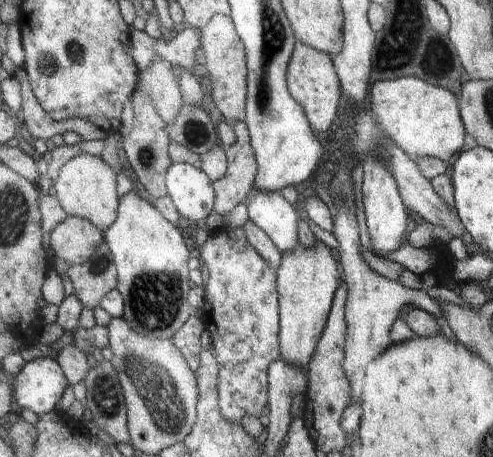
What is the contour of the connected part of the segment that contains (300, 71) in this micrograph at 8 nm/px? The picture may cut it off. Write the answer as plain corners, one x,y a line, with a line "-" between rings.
297,40
293,59
289,63
288,80
290,93
305,109
313,129
318,133
328,131
334,125
338,109
345,100
341,79
338,77
332,56

